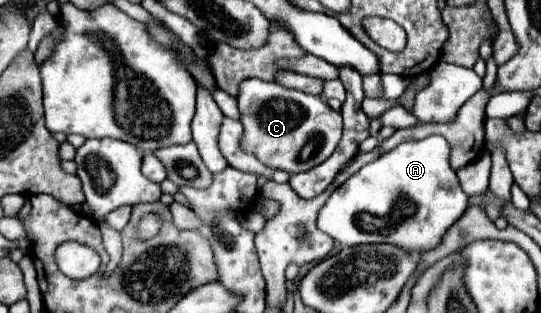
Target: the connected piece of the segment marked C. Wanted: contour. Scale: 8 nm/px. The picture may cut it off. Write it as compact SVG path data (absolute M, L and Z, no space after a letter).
M249 78L239 86L237 104L243 124L241 148L273 170L285 170L289 174L311 170L327 160L341 140L341 114L329 108L321 96L289 90L277 82Z

